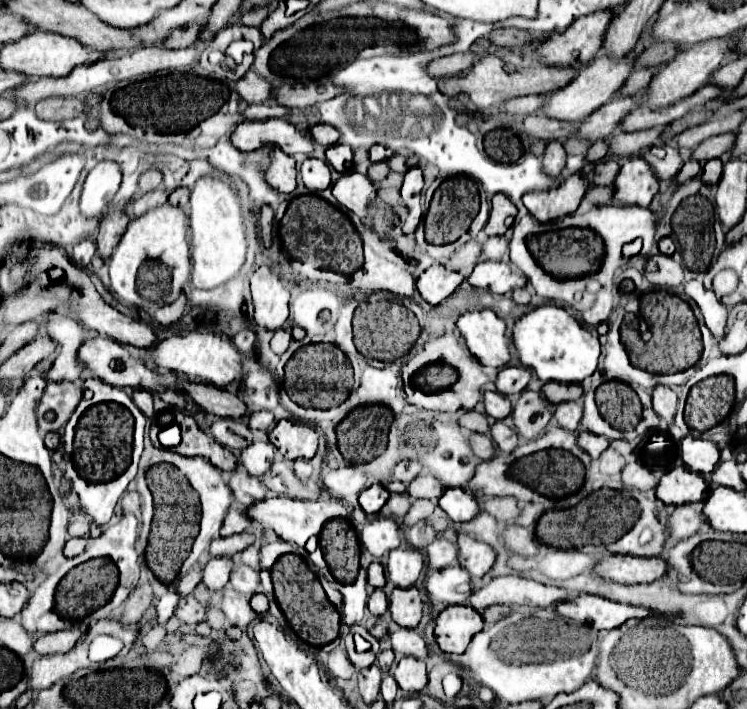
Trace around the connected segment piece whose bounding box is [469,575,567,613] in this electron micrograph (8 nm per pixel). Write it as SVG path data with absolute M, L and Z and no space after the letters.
M503 575L503 577L491 579L491 583L475 591L469 599L469 605L481 613L489 605L549 607L563 599L567 599L567 591L559 587L549 587L525 577Z

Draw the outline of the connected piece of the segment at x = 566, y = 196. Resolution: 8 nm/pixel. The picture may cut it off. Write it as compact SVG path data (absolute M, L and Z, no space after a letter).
M577 173L565 179L559 187L549 189L549 195L537 193L537 199L533 199L533 195L527 193L523 203L539 223L547 223L573 213L575 207L579 207L577 199L583 199L581 195L585 195L585 189L587 181Z

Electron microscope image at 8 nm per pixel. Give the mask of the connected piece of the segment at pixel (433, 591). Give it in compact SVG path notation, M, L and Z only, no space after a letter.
M455 565L441 571L431 571L425 589L431 601L441 601L447 605L463 605L471 595L471 577L469 573Z

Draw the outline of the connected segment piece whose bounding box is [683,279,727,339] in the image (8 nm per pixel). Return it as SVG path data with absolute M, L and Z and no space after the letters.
M691 279L691 281L683 283L683 287L685 287L685 295L691 297L697 303L697 307L701 309L701 313L705 317L705 325L709 327L709 331L717 339L721 339L723 327L727 323L727 309L719 303L719 299L715 297L715 293L707 291L703 287L703 283L699 283L697 279Z

